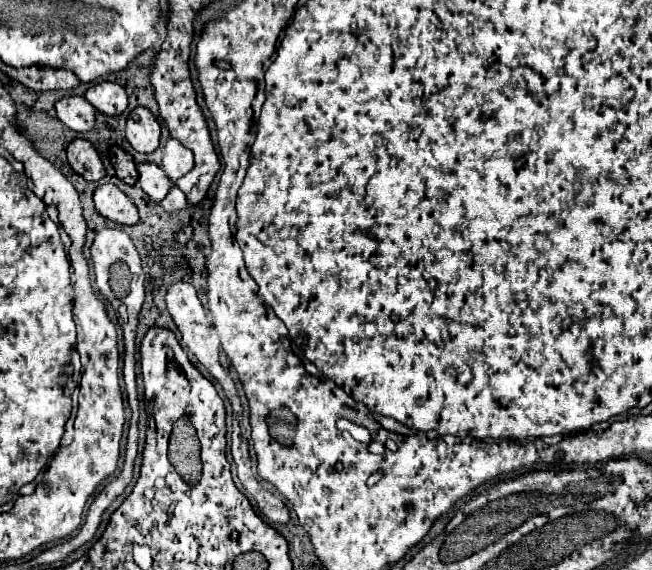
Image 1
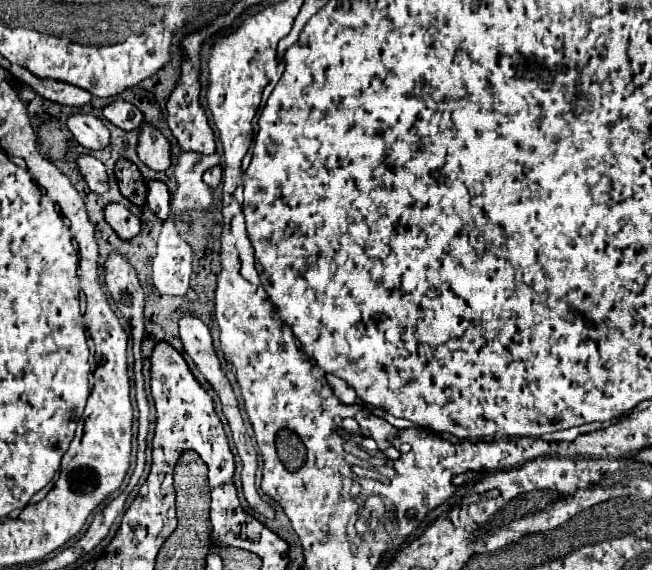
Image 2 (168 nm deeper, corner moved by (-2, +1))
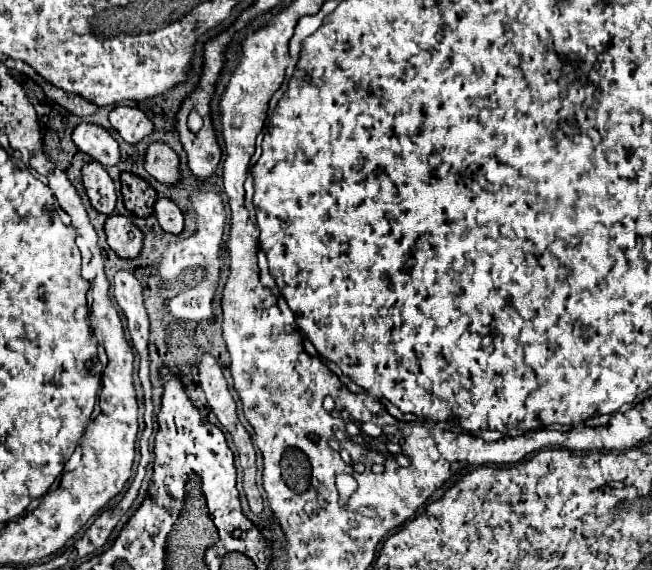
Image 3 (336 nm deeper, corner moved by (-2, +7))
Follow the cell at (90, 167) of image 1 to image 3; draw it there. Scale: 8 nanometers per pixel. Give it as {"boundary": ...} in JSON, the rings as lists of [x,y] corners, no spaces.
{"boundary":[[[88,162],[82,168],[82,182],[86,188],[86,194],[90,198],[90,204],[104,214],[114,212],[116,206],[116,190],[114,182],[108,176],[106,168],[98,162]]]}

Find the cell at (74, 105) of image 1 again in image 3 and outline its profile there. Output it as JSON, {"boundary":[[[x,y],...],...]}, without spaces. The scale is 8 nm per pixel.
{"boundary":[[[80,122],[74,128],[72,140],[82,152],[92,156],[102,166],[114,166],[120,160],[118,142],[110,136],[110,132],[106,128],[98,126],[98,124]]]}

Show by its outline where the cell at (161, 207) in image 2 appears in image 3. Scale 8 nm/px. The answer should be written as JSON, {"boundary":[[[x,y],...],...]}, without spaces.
{"boundary":[[[158,198],[154,204],[154,216],[158,218],[162,230],[178,234],[184,228],[184,220],[182,220],[182,212],[180,208],[170,200],[170,198]]]}

